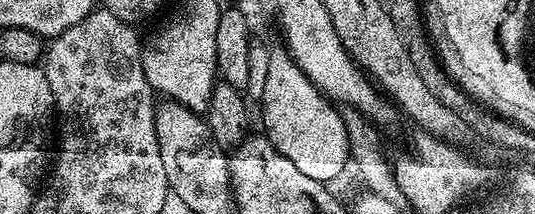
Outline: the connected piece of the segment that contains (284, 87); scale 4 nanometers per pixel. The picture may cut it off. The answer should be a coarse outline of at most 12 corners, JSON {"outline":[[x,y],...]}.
{"outline":[[286,46],[270,48],[269,141],[303,175],[348,166],[342,112]]}

